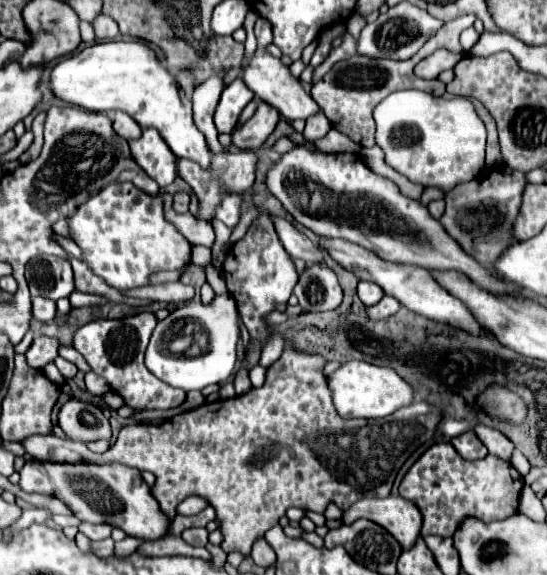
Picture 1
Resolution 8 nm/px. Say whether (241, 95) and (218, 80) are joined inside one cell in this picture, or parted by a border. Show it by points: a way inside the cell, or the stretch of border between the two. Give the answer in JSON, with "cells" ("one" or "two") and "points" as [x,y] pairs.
{"cells":"two","points":[[220,133],[217,130],[217,127],[214,123],[214,113],[216,107],[218,106],[221,94],[228,85]]}

